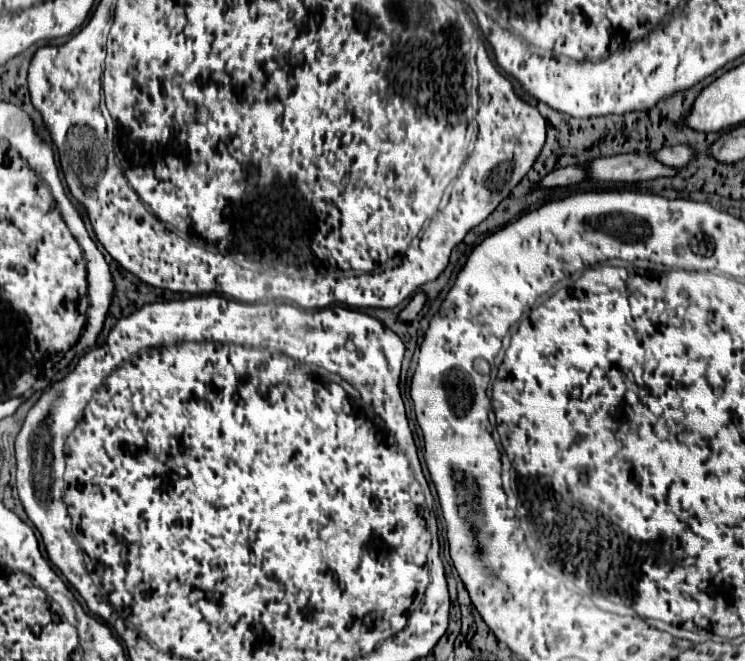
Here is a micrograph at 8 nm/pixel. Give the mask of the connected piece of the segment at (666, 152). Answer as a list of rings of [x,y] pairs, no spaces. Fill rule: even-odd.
[[[679,144],[679,146],[673,146],[673,148],[661,148],[659,152],[653,154],[655,160],[659,160],[661,164],[669,166],[669,168],[679,168],[679,166],[685,166],[693,156],[693,150],[685,144]]]

